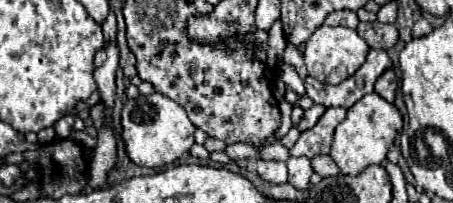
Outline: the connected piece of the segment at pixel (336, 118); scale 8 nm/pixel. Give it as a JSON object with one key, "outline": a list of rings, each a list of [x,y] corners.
{"outline":[[[328,108],[314,128],[300,134],[296,144],[290,148],[290,154],[308,158],[314,158],[318,154],[328,154],[334,130],[344,118],[346,118],[344,108]]]}

